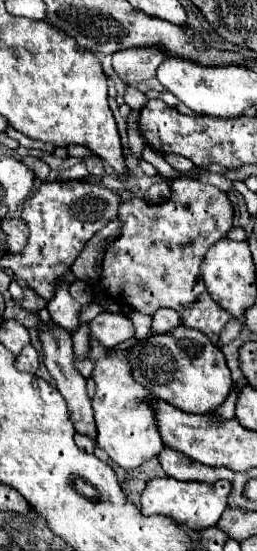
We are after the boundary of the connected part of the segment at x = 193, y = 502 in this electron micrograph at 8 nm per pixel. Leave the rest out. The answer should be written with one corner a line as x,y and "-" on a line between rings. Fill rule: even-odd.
163,476
153,478
147,482
143,494
141,494
141,512
145,516
151,514
169,514
171,518
177,518
181,526
187,526
189,530
205,530
209,526
215,526
227,508
227,498
231,492
231,482
217,480
213,484
207,482
179,482
175,478

